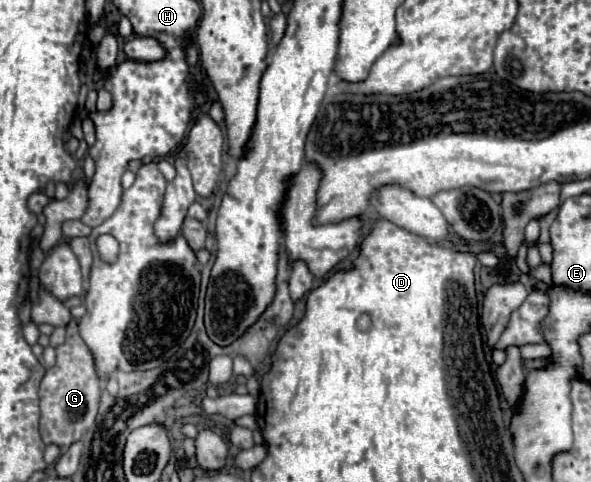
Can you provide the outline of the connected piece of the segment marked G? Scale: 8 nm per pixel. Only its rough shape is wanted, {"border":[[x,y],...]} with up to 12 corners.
{"border":[[66,327],[40,381],[46,445],[78,443],[96,419],[100,379]]}

